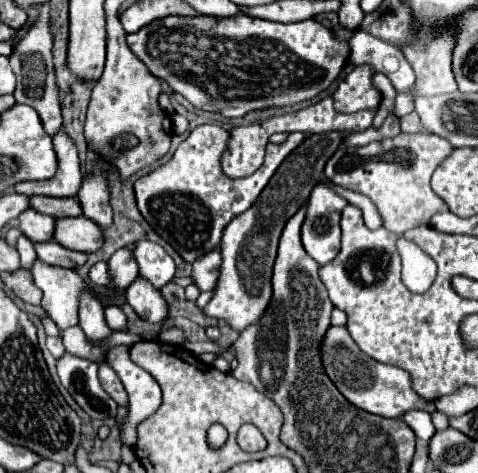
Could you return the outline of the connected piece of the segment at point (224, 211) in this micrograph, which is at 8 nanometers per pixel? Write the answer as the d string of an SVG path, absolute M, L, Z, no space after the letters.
M200 125L178 145L172 159L134 183L134 195L142 217L150 227L170 241L170 245L182 255L184 261L192 263L210 249L220 245L224 227L240 213L244 213L266 187L278 165L306 139L306 133L292 133L288 141L266 145L262 167L248 177L230 179L220 169L220 157L224 145L228 145L228 131L218 125Z

